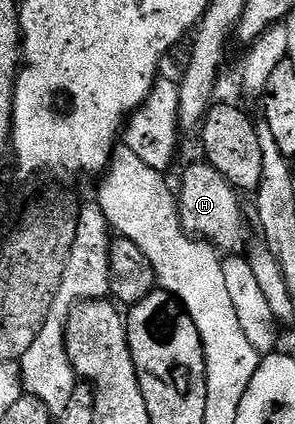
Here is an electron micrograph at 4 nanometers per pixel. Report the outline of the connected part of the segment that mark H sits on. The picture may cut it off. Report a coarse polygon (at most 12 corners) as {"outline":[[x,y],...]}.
{"outline":[[207,161],[185,169],[180,226],[221,252],[248,235],[241,196]]}

